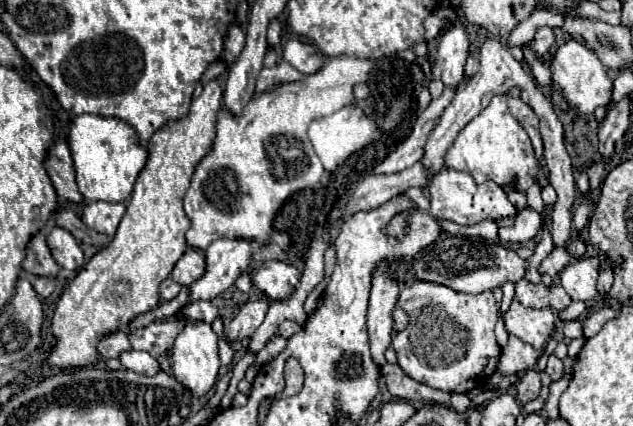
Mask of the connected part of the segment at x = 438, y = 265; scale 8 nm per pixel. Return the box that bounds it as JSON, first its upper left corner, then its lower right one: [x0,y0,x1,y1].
[411,237,527,293]

